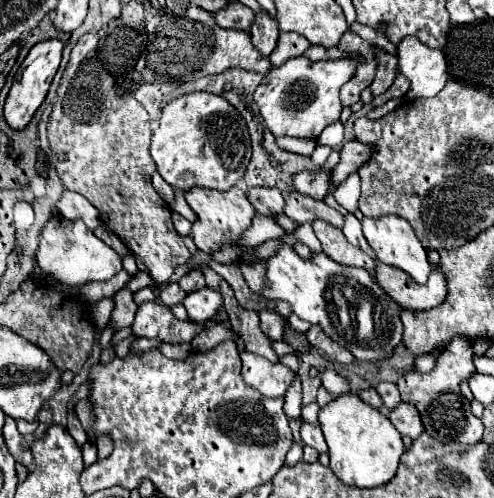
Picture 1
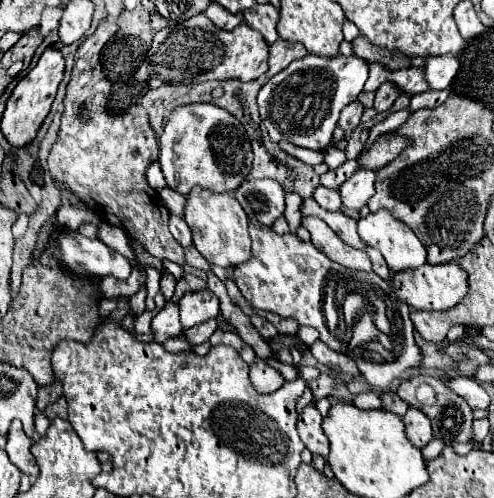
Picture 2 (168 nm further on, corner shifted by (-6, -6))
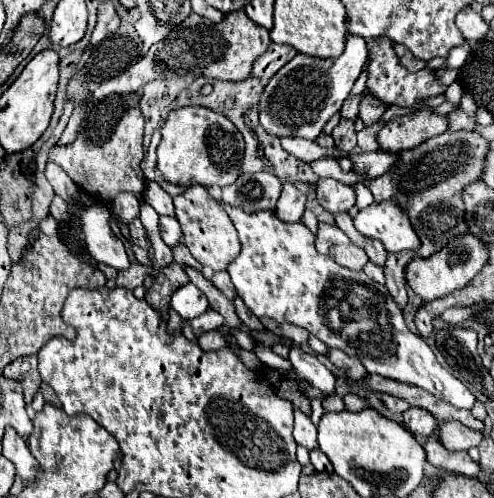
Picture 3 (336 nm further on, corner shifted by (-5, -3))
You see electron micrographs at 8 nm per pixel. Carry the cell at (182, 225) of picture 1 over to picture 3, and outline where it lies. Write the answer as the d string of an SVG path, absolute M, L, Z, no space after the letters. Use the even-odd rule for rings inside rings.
M161 217L159 227L161 227L161 237L169 247L175 247L181 243L181 227L175 217Z

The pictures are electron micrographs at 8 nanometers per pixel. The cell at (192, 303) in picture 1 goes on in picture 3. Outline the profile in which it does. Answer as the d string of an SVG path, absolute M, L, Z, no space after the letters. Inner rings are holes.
M187 283L183 287L179 287L173 297L171 297L171 307L183 317L183 319L193 319L193 317L199 317L201 313L205 313L209 309L209 303L207 303L207 297L193 285L193 283Z

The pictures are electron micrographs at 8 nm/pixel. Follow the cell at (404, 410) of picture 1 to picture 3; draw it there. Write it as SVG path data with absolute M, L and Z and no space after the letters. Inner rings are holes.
M409 407L403 413L403 421L409 427L409 431L419 439L427 439L431 435L431 431L435 429L435 425L437 425L435 417L423 407Z

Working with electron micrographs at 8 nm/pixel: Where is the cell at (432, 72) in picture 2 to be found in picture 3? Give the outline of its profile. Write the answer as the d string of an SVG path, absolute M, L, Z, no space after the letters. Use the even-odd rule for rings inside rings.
M467 43L461 45L461 47L451 49L449 55L447 55L447 65L445 65L445 67L447 67L447 69L459 69L459 67L465 63L469 51L471 51L471 47L469 47Z

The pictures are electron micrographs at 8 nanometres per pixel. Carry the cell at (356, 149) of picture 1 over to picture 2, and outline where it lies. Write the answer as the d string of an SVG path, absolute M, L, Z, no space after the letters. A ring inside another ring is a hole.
M386 132L382 134L376 142L374 142L374 150L370 148L368 152L360 154L360 166L364 168L374 168L380 170L386 164L390 164L404 148L408 148L410 140L406 140L404 136L398 136L398 132Z

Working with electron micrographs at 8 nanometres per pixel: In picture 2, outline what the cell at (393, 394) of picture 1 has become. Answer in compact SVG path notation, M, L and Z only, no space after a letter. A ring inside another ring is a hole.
M384 392L382 396L382 402L384 402L384 408L390 410L390 412L396 412L398 416L404 416L406 410L408 410L408 404L396 394L396 392Z

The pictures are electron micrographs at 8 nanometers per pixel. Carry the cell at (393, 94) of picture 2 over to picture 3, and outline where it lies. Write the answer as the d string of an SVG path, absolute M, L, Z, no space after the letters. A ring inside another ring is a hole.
M365 95L361 101L361 107L359 107L359 117L363 119L365 125L373 125L381 119L385 109L387 109L387 105L381 105L381 101L377 101L375 97Z

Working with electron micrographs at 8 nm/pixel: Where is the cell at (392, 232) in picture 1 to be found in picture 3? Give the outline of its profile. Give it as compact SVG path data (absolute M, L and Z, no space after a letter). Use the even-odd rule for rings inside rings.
M393 201L371 203L361 209L355 217L355 229L365 237L379 239L387 253L419 249L419 237L413 231L407 213Z

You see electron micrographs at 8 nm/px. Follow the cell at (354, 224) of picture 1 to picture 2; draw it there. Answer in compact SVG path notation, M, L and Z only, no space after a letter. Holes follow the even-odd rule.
M368 248L366 250L368 252L368 256L370 256L370 260L372 260L372 272L374 274L378 274L382 280L390 280L390 270L388 270L388 264L386 264L386 260L380 256L380 252L378 250L374 250L374 248Z

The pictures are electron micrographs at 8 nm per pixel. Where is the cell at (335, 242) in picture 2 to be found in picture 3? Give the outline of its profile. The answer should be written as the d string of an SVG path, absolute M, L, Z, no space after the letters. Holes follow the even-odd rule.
M319 223L315 247L317 247L319 253L329 255L339 265L355 269L355 271L363 269L363 265L369 261L367 253L361 247L353 245L351 239L339 227L335 227L335 225Z

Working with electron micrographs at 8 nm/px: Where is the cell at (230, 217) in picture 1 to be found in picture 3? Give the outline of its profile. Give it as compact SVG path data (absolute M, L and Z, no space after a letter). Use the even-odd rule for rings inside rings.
M193 185L193 187L187 187L181 195L177 195L173 203L175 203L175 217L179 219L183 229L183 243L189 247L193 257L201 265L211 267L213 271L225 271L227 265L241 251L241 245L239 245L237 229L231 217L225 213L221 201L213 199L203 185Z

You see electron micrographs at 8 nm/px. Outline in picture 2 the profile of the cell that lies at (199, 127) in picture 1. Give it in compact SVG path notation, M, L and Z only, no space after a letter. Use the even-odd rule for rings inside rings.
M214 104L178 106L160 136L160 156L168 186L180 194L188 194L194 186L212 192L232 192L248 176L252 164L252 148L242 124L226 110Z

